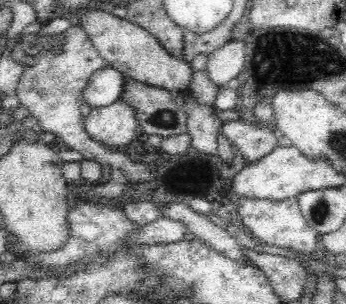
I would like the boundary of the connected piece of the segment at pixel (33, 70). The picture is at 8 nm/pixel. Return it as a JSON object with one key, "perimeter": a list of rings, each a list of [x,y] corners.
{"perimeter":[[[74,22],[62,33],[62,37],[64,39],[58,51],[45,48],[43,52],[39,52],[39,55],[34,56],[33,64],[22,66],[23,74],[19,77],[16,88],[20,104],[30,112],[31,116],[37,118],[41,130],[52,132],[56,137],[59,136],[67,146],[80,152],[85,159],[121,169],[123,174],[126,174],[135,184],[146,183],[154,179],[156,177],[154,167],[133,162],[123,152],[105,149],[87,134],[84,129],[84,119],[79,111],[79,106],[84,103],[83,90],[93,72],[103,70],[110,64],[98,53],[79,24]]]}

